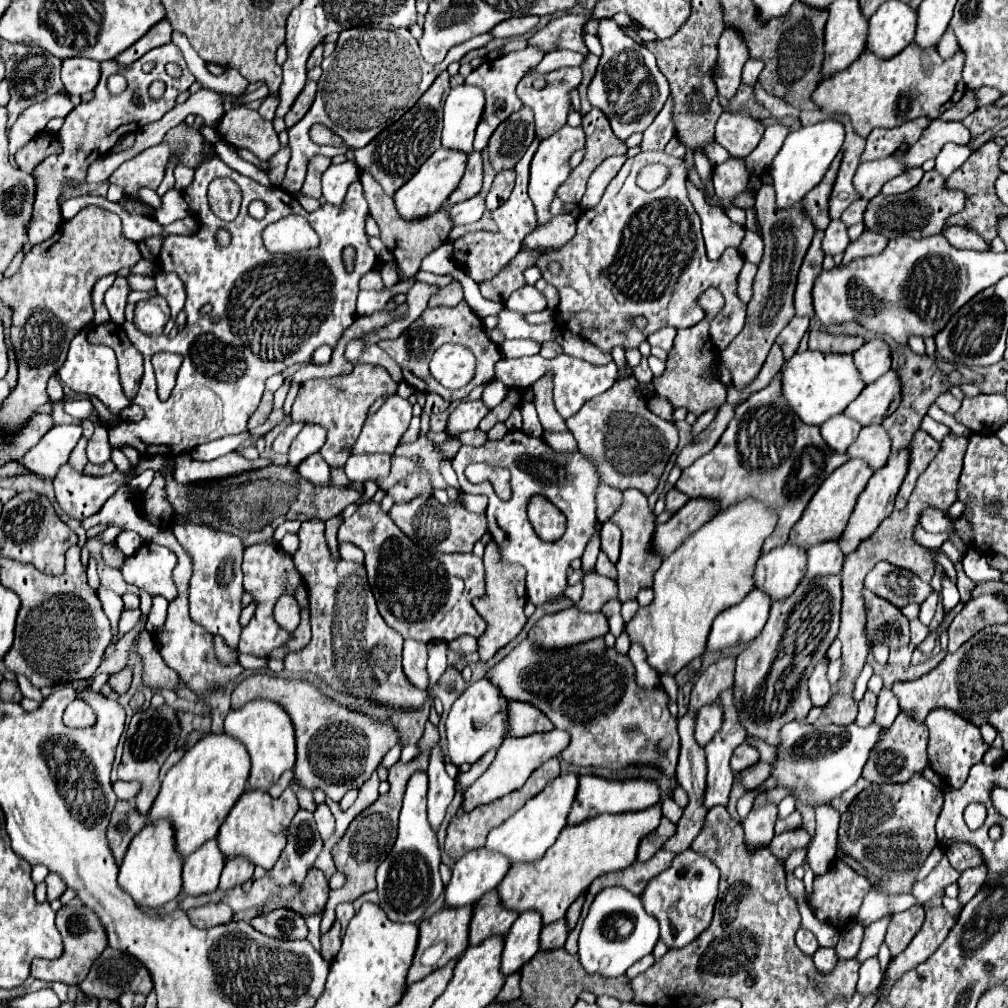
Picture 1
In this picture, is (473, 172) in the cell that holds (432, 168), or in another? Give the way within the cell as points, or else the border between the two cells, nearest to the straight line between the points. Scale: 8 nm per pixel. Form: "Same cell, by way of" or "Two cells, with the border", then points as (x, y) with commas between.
Two cells, with the border (445, 206), (446, 200), (458, 187), (464, 175), (467, 155)

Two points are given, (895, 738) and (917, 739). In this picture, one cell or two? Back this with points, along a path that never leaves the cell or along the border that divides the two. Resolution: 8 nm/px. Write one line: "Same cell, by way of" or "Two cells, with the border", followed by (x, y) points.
Same cell, by way of (905, 746)

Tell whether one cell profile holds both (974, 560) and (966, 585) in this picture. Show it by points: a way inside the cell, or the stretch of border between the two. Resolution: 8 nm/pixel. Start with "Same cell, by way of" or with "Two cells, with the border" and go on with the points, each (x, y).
Two cells, with the border (961, 562), (962, 566), (964, 567), (964, 572), (966, 572), (966, 574), (970, 578), (972, 578), (972, 580), (975, 580), (977, 583)

